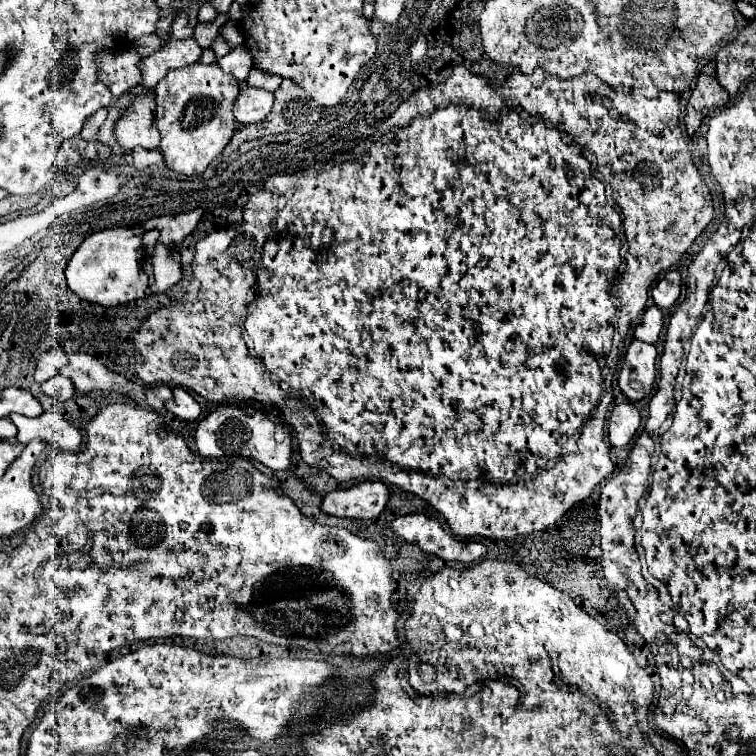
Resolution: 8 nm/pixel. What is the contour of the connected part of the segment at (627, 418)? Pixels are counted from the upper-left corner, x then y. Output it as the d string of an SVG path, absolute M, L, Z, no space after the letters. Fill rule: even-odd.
M623 401L623 403L615 405L609 415L609 427L607 427L611 445L613 447L629 445L629 441L633 439L633 435L639 429L639 423L641 423L641 417L633 403Z

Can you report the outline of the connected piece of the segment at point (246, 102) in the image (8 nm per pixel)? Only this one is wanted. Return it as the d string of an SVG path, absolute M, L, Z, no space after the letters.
M259 87L241 89L241 93L235 101L235 107L233 107L235 119L243 125L263 121L273 107L273 99L275 97L273 97L271 91L265 91L265 89L259 89Z

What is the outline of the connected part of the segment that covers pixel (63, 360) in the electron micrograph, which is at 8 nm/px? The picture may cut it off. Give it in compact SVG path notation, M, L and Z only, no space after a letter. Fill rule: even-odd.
M51 349L39 357L39 363L35 367L35 381L41 385L49 381L53 375L61 371L61 367L67 365L67 357L63 349Z

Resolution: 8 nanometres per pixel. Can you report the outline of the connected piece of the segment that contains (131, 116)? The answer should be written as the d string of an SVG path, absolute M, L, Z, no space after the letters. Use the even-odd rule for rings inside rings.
M145 97L137 99L137 103L133 103L133 107L129 107L129 111L121 117L121 123L117 123L117 143L123 149L159 147L161 135L153 123L155 119L153 111L155 111L155 99Z

